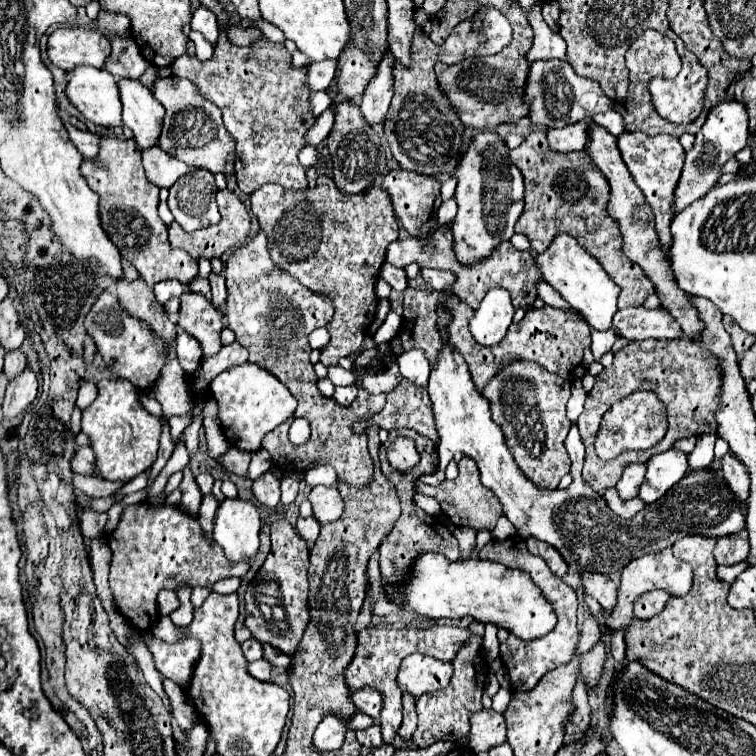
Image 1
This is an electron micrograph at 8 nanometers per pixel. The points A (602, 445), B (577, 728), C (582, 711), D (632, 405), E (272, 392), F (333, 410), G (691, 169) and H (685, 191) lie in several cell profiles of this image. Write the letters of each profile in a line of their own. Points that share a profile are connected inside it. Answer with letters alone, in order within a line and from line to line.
A D
B C
E
F
G H

